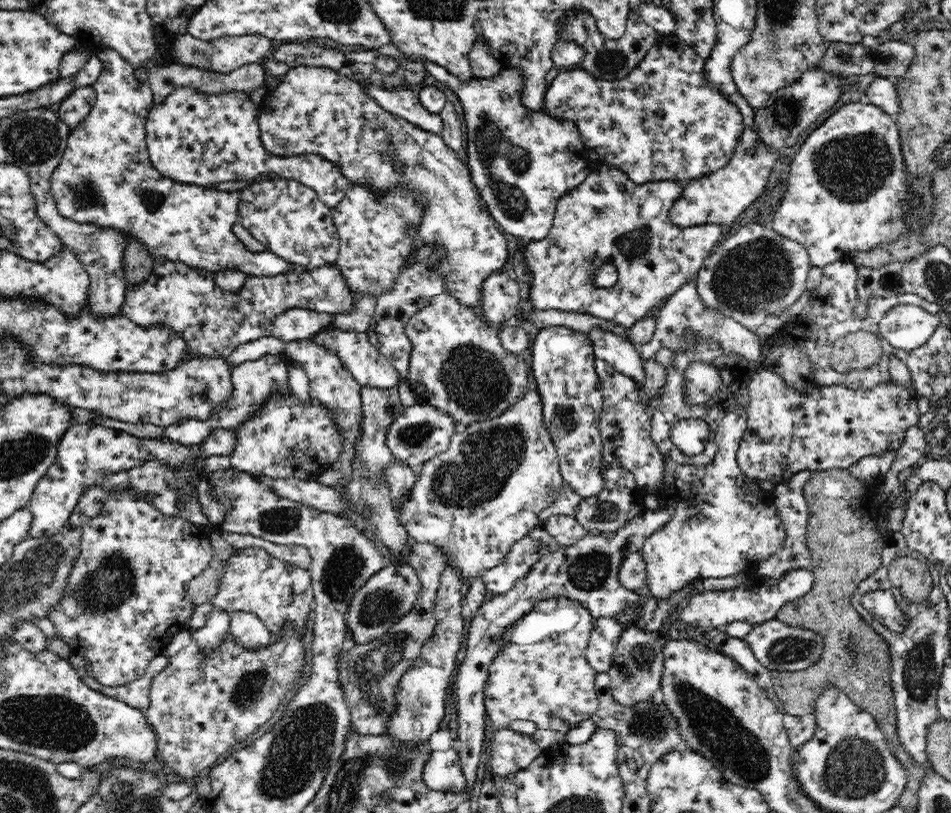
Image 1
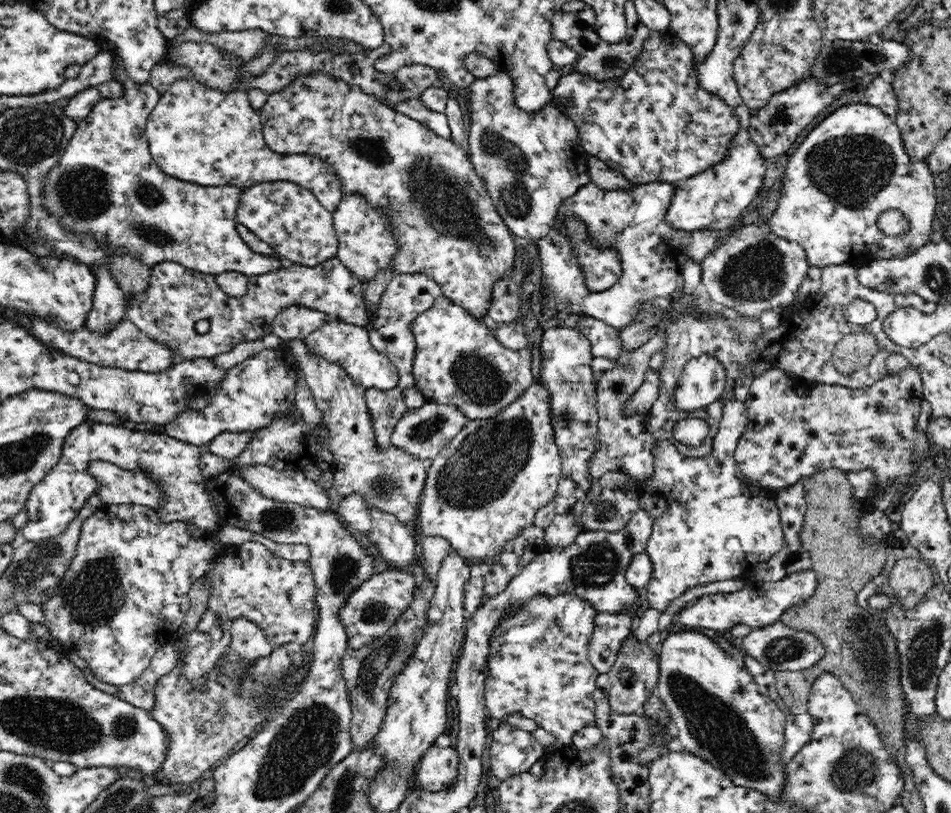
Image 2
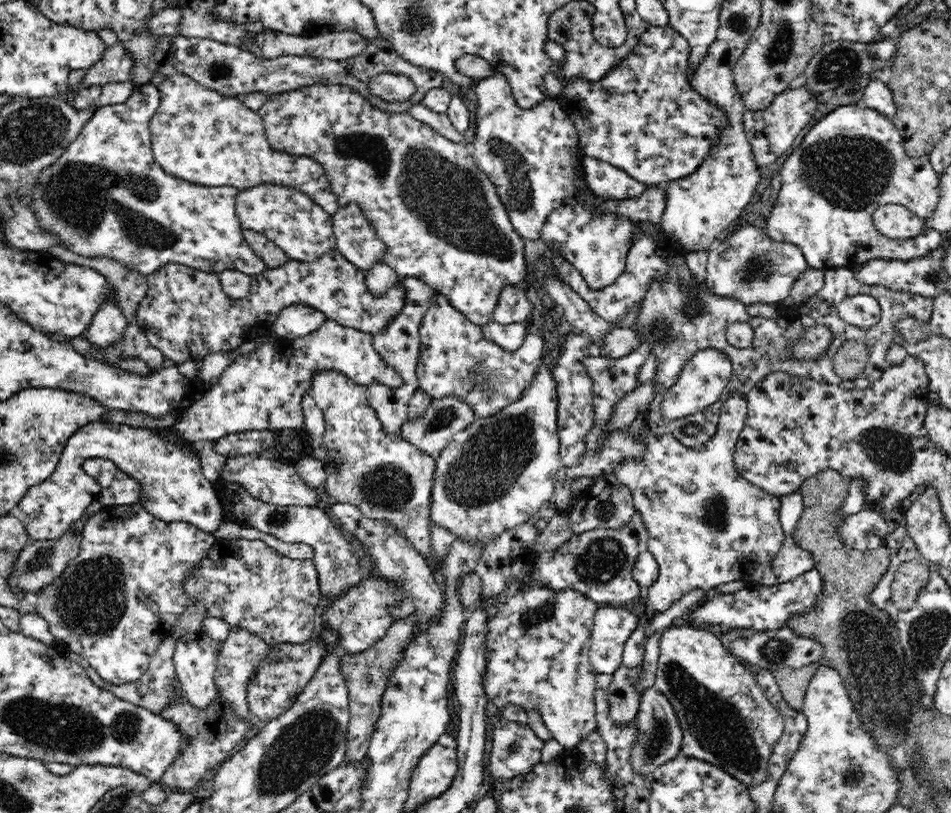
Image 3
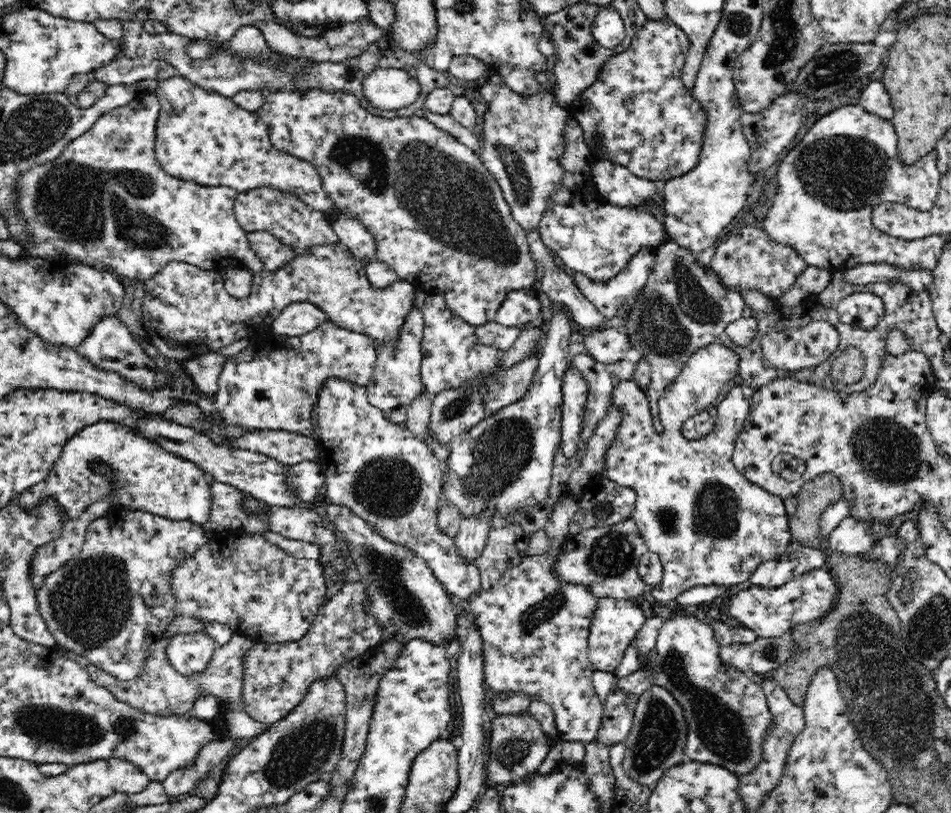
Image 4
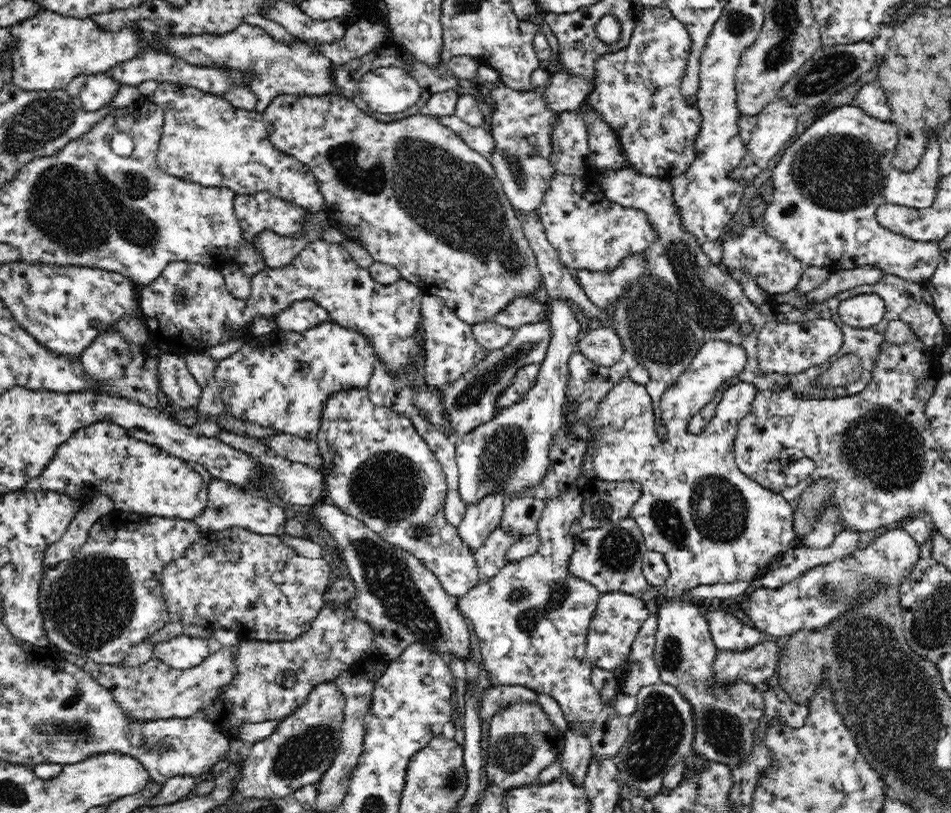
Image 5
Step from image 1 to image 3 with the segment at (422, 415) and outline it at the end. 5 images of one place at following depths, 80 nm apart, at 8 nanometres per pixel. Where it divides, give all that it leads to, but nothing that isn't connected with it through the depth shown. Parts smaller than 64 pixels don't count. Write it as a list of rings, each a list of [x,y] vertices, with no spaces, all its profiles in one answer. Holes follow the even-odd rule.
[[[456,397],[433,399],[430,406],[426,408],[426,412],[422,413],[424,416],[420,416],[420,418],[412,418],[412,420],[408,418],[407,422],[399,429],[399,434],[406,441],[412,442],[418,451],[429,453],[435,458],[454,439],[454,436],[469,427],[476,417],[472,406]]]

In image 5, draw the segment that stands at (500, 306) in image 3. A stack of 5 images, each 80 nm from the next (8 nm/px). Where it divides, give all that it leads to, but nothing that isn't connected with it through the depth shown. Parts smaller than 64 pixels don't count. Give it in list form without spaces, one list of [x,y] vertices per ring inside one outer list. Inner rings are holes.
[[[518,294],[495,316],[495,322],[506,328],[517,329],[523,324],[537,323],[545,311],[532,296]]]

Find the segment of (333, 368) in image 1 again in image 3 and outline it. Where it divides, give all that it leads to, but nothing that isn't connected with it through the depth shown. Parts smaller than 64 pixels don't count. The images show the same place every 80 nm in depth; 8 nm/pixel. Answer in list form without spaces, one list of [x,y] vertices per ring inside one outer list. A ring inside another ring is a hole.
[[[322,371],[312,376],[310,390],[318,408],[322,409],[326,433],[324,446],[329,452],[329,459],[324,461],[326,474],[326,492],[331,500],[337,503],[354,505],[364,516],[378,519],[380,522],[390,522],[414,545],[430,563],[434,562],[436,571],[444,566],[444,560],[436,560],[433,556],[432,528],[430,528],[430,506],[432,504],[434,470],[437,459],[429,453],[418,451],[410,441],[406,441],[399,433],[386,433],[382,429],[377,412],[368,405],[367,388],[356,384],[350,378],[337,371]]]

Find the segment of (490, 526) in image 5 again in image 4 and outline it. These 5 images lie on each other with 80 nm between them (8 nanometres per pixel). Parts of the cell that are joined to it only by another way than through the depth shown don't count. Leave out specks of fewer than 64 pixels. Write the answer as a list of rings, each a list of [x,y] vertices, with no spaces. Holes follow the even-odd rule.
[[[488,517],[462,520],[459,524],[459,531],[454,538],[454,547],[456,547],[458,555],[464,559],[470,559],[474,563],[475,558],[480,556],[484,550],[490,529]]]

